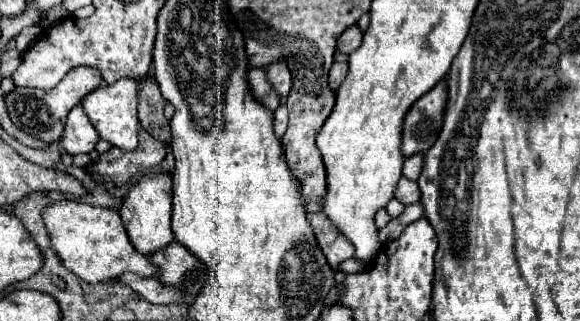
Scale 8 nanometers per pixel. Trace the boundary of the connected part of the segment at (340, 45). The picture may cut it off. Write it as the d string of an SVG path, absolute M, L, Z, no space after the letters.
M351 26L347 28L341 38L337 40L337 50L343 52L343 54L351 54L353 50L357 50L361 46L361 40L363 40L363 34L357 26Z

